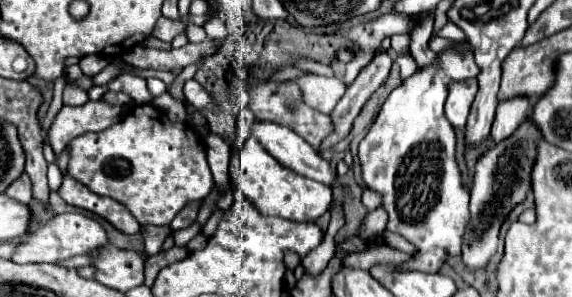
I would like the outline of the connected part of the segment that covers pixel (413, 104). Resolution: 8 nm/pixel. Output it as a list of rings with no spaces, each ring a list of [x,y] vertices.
[[[465,41],[461,51],[447,49],[439,53],[439,63],[419,69],[413,77],[403,81],[397,89],[391,91],[383,103],[377,119],[373,121],[369,133],[359,143],[359,161],[361,161],[361,179],[363,183],[381,195],[381,209],[387,211],[387,231],[405,237],[415,245],[411,259],[397,265],[397,269],[421,271],[421,273],[439,273],[443,263],[449,257],[461,253],[461,233],[465,229],[469,213],[469,187],[463,183],[457,161],[455,161],[455,131],[443,113],[447,85],[449,81],[461,81],[477,77],[479,69],[473,61],[473,49]]]

